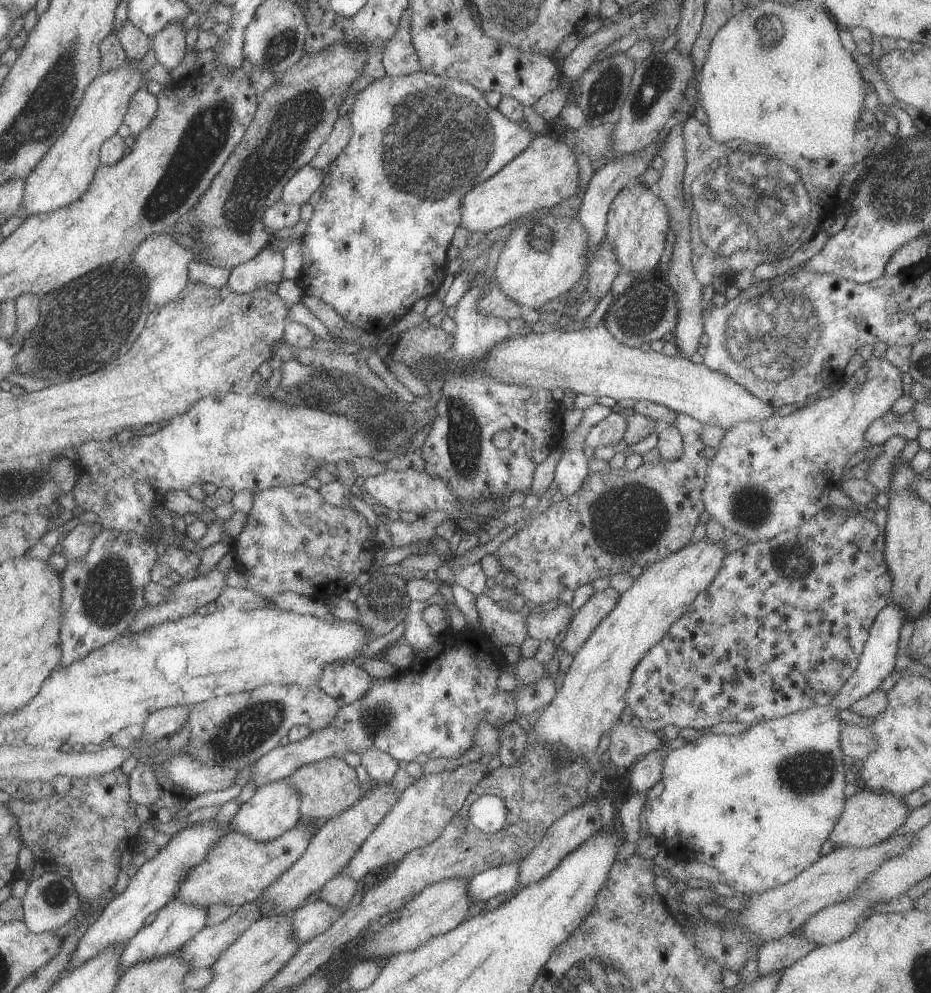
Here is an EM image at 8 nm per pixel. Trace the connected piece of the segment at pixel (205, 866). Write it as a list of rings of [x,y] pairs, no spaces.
[[[299,822],[278,838],[264,842],[253,841],[246,833],[232,831],[209,849],[204,862],[187,871],[176,897],[201,907],[224,903],[233,909],[260,899],[263,892],[308,850],[316,831],[312,823]]]

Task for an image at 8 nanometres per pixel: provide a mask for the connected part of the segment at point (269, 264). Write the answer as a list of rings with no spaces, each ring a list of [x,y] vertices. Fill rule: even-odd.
[[[265,246],[251,261],[230,270],[227,286],[235,293],[249,293],[266,284],[279,284],[284,278],[283,268],[284,253]]]

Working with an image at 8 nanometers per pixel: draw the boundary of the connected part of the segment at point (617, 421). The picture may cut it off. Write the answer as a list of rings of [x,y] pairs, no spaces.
[[[614,409],[607,417],[595,424],[585,438],[585,445],[593,449],[603,446],[615,446],[624,438],[627,422],[624,415]]]

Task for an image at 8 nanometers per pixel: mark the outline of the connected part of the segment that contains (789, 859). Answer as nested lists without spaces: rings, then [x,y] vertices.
[[[894,602],[885,606],[877,614],[876,620],[869,628],[869,637],[864,646],[864,650],[859,658],[858,666],[854,674],[844,683],[840,688],[838,694],[832,699],[828,705],[818,704],[814,708],[798,711],[785,717],[777,719],[770,719],[761,723],[752,725],[750,729],[743,733],[733,735],[725,735],[724,733],[716,735],[714,733],[703,732],[691,743],[686,744],[677,749],[671,749],[667,752],[664,766],[663,766],[663,782],[664,790],[662,794],[656,799],[650,799],[646,807],[646,822],[650,834],[654,835],[663,848],[668,848],[670,854],[676,856],[684,856],[686,860],[693,860],[713,866],[717,868],[725,878],[725,883],[735,888],[739,895],[748,897],[753,894],[760,894],[767,890],[775,889],[777,886],[782,886],[784,883],[790,882],[796,878],[805,868],[812,866],[822,854],[820,849],[822,844],[829,839],[830,833],[834,830],[836,823],[840,820],[841,814],[845,809],[844,788],[846,788],[845,776],[848,772],[844,770],[843,750],[841,747],[841,730],[840,718],[838,714],[845,708],[850,708],[856,701],[868,696],[873,690],[880,689],[880,684],[887,677],[890,676],[896,664],[896,652],[898,648],[898,640],[900,640],[900,630],[905,623],[905,610]]]

